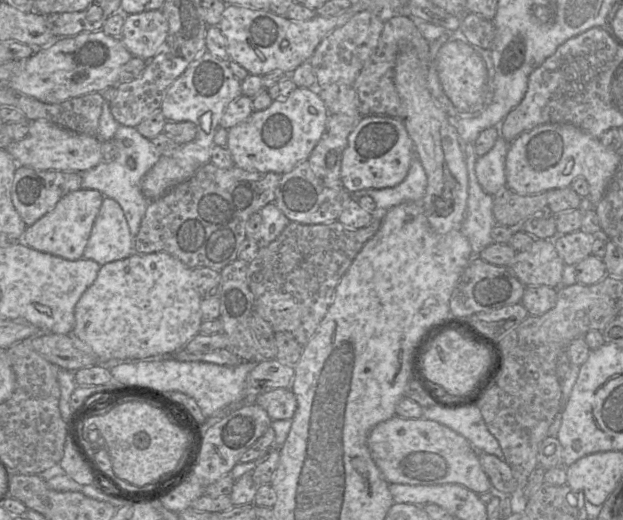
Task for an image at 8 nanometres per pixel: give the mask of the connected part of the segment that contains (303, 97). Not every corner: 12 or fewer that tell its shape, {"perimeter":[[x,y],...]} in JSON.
{"perimeter":[[296,87],[228,129],[236,167],[282,175],[309,158],[328,115]]}

